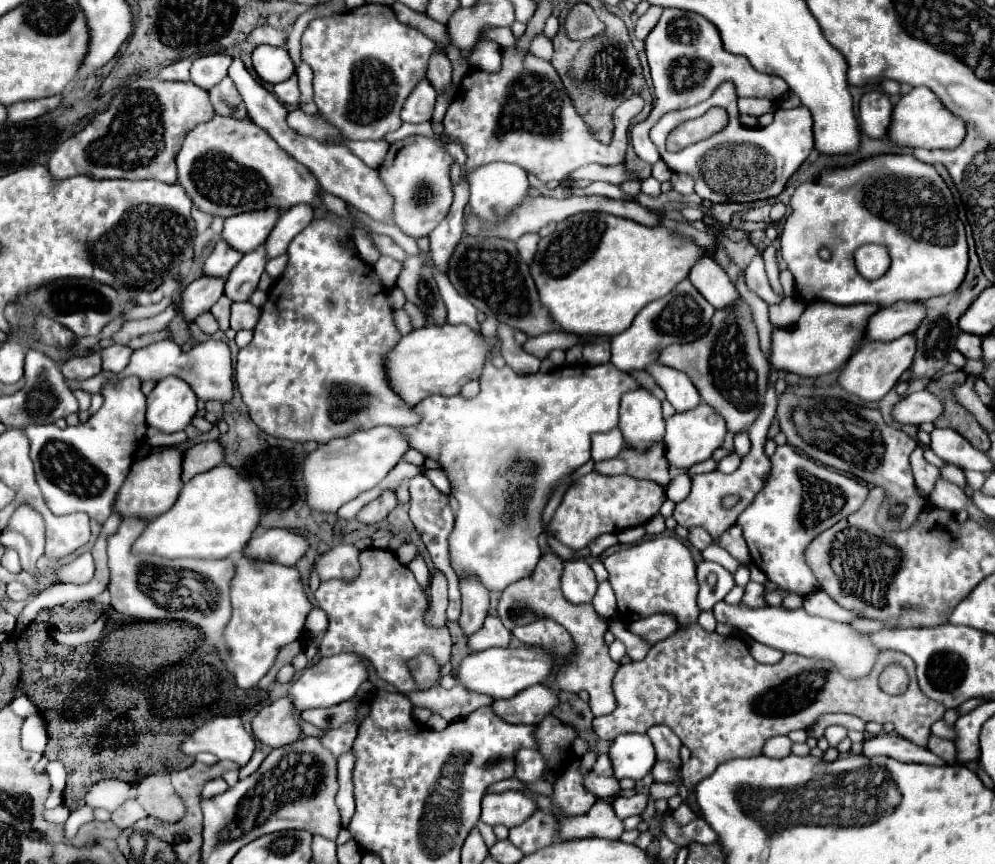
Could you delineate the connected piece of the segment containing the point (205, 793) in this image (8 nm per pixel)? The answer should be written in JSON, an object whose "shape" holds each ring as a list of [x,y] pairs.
{"shape":[[[214,778],[214,780],[208,780],[204,784],[204,790],[202,790],[202,798],[212,798],[216,794],[222,794],[224,790],[228,790],[228,784],[224,782],[224,778]]]}

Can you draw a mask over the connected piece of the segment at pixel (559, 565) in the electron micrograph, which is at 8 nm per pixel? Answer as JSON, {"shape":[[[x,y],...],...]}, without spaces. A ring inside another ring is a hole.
{"shape":[[[544,554],[536,566],[536,572],[530,578],[522,578],[504,590],[502,600],[498,604],[498,616],[508,630],[512,630],[518,624],[530,624],[538,616],[550,616],[554,622],[562,624],[572,634],[578,646],[578,652],[576,652],[576,658],[572,658],[570,662],[562,666],[562,672],[558,672],[556,680],[560,688],[566,692],[586,690],[589,694],[588,704],[594,716],[606,716],[616,708],[616,698],[612,692],[612,678],[616,670],[620,668],[620,664],[610,660],[608,646],[602,640],[604,632],[608,630],[606,620],[596,614],[592,604],[574,606],[562,596],[562,590],[560,590],[562,570],[564,570],[564,560],[560,560],[554,554]]]}

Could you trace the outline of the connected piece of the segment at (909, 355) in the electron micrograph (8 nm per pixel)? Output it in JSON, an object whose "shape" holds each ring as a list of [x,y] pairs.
{"shape":[[[906,334],[906,336],[900,336],[890,342],[866,342],[852,354],[848,364],[842,368],[838,384],[848,394],[860,396],[864,402],[882,400],[898,384],[900,376],[912,366],[914,354],[916,354],[916,336],[914,334]]]}

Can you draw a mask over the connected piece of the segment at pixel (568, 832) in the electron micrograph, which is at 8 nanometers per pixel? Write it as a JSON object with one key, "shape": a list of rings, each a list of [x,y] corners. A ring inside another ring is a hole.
{"shape":[[[596,800],[596,804],[582,816],[560,816],[560,840],[576,838],[608,838],[618,840],[624,832],[622,820],[614,816],[612,804]]]}

